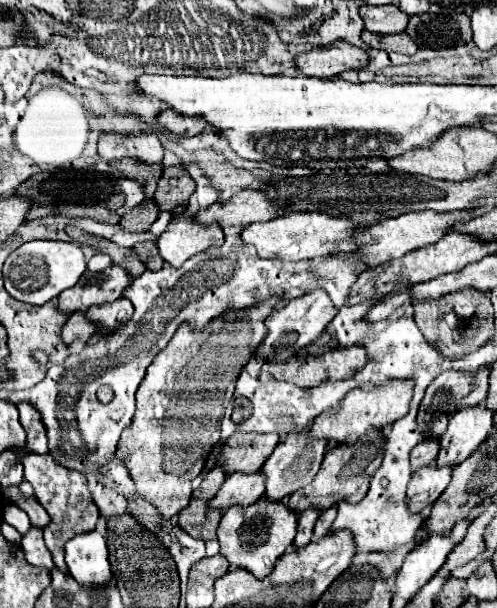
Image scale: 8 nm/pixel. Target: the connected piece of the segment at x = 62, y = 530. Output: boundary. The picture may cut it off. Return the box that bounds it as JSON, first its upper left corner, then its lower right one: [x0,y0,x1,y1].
[20,452,100,572]

